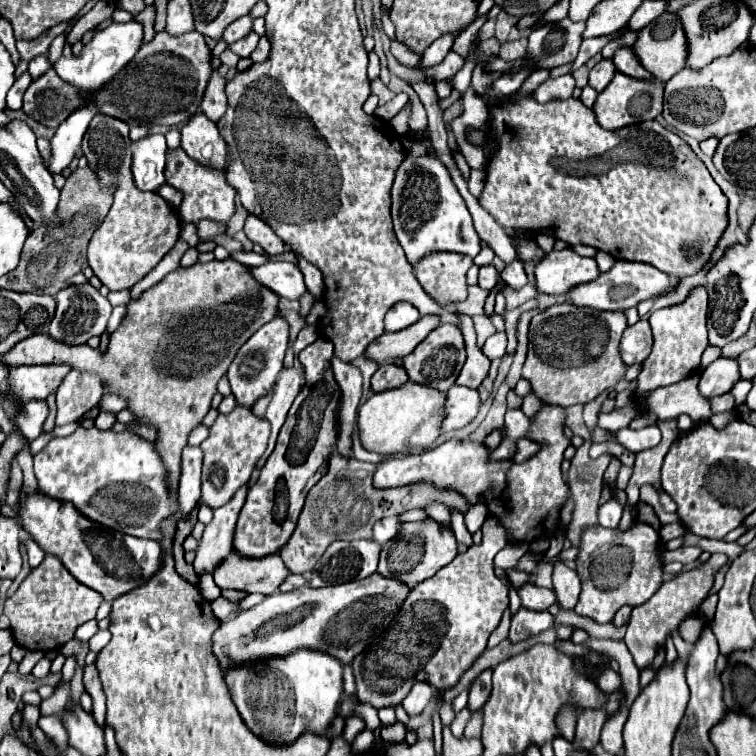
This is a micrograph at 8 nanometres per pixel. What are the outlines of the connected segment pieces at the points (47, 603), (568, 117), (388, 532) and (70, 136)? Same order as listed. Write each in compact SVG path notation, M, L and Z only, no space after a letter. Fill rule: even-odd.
M47 554L41 566L33 568L31 574L21 582L17 592L5 600L3 612L11 622L11 632L19 646L27 650L49 652L69 642L75 636L77 626L93 620L101 602L101 594L83 586L69 574L59 558Z
M525 96L519 102L511 102L509 98L503 98L499 104L493 104L489 108L489 126L491 126L491 132L495 134L497 152L491 158L491 162L487 164L485 190L483 190L479 202L507 232L517 230L517 228L527 228L527 230L537 232L537 234L545 232L549 236L565 240L567 244L587 244L587 246L593 246L597 250L607 252L607 254L613 254L613 258L617 258L617 260L621 258L621 260L633 260L633 262L647 262L647 264L667 272L669 276L685 278L689 274L699 272L709 262L719 238L723 236L723 232L727 228L727 198L723 196L723 192L719 192L719 186L715 184L715 180L707 172L705 164L695 156L695 152L689 148L689 144L685 140L681 140L677 134L669 132L667 128L663 128L655 120L609 132L605 128L599 128L597 120L595 120L595 112L591 108L585 108L577 98L551 100L547 104L539 104L539 102L535 102L533 96ZM683 202L687 202L689 208L683 208Z
M383 518L383 520L379 520L375 524L375 528L373 528L373 540L383 546L387 540L393 540L395 536L401 534L401 526L403 526L403 522L399 518Z
M83 106L79 110L75 110L55 132L55 136L51 138L51 158L47 162L47 170L51 174L61 174L71 160L75 158L75 152L81 146L83 134L89 126L89 122L95 116L95 108L93 106Z

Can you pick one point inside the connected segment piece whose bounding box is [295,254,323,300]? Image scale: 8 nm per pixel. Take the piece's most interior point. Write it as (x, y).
(313, 280)

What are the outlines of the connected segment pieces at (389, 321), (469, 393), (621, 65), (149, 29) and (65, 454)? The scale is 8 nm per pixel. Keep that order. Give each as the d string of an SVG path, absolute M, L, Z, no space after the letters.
M399 302L385 316L385 332L399 332L399 330L415 324L419 318L421 316L419 316L419 312L415 312L415 306Z
M453 384L447 392L447 416L443 420L443 432L451 432L471 424L479 412L479 392Z
M619 48L617 54L613 56L613 62L619 72L631 76L631 78L641 78L641 80L653 80L653 76L639 64L637 56L633 54L631 48Z
M147 5L145 9L134 17L135 20L138 20L143 24L144 36L143 43L150 42L155 35L154 23L156 17L154 5Z
M79 426L69 438L53 438L35 456L35 476L39 482L39 492L43 492L45 496L51 496L59 502L71 502L75 510L83 516L89 516L89 520L95 520L97 524L129 536L161 540L161 522L169 516L179 514L179 502L167 486L167 470L155 450L155 444L139 438L129 430L113 432L99 430L95 426L85 430L83 426Z

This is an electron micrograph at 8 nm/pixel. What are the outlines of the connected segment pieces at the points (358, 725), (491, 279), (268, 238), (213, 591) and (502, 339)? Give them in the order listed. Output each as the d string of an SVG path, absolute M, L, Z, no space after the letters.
M351 716L351 718L347 718L347 728L345 728L343 736L347 742L353 742L355 736L361 734L363 730L365 730L365 722L359 716Z
M483 266L479 268L479 280L477 280L477 286L483 288L483 290L493 290L495 284L497 284L497 270L493 266Z
M253 214L247 216L245 228L243 232L247 234L247 238L255 244L259 244L267 254L275 256L275 254L283 254L285 252L285 244L283 240L279 240L279 236L271 230L271 226L267 226L263 220L255 218Z
M211 573L204 574L199 578L198 587L207 601L211 602L221 596L220 588L215 584Z
M499 332L499 334L493 334L485 340L481 352L489 358L489 360L495 360L495 358L503 358L505 354L505 348L507 348L507 336L505 332Z

